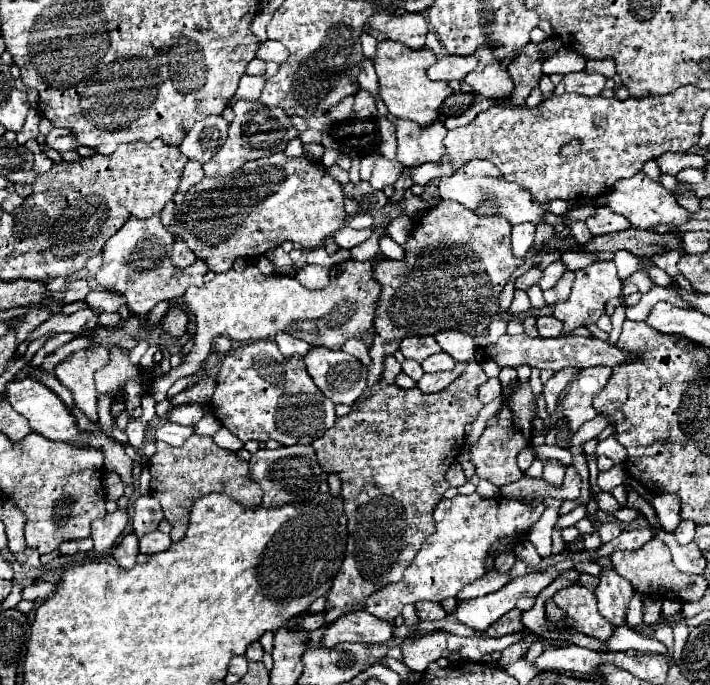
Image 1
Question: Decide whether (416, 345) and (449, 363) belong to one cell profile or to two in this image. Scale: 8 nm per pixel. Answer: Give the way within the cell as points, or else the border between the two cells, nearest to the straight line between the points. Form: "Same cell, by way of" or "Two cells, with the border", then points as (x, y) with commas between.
Two cells, with the border (421, 363), (423, 363), (423, 360), (425, 360), (425, 358), (431, 356), (431, 354), (436, 354), (442, 351)

